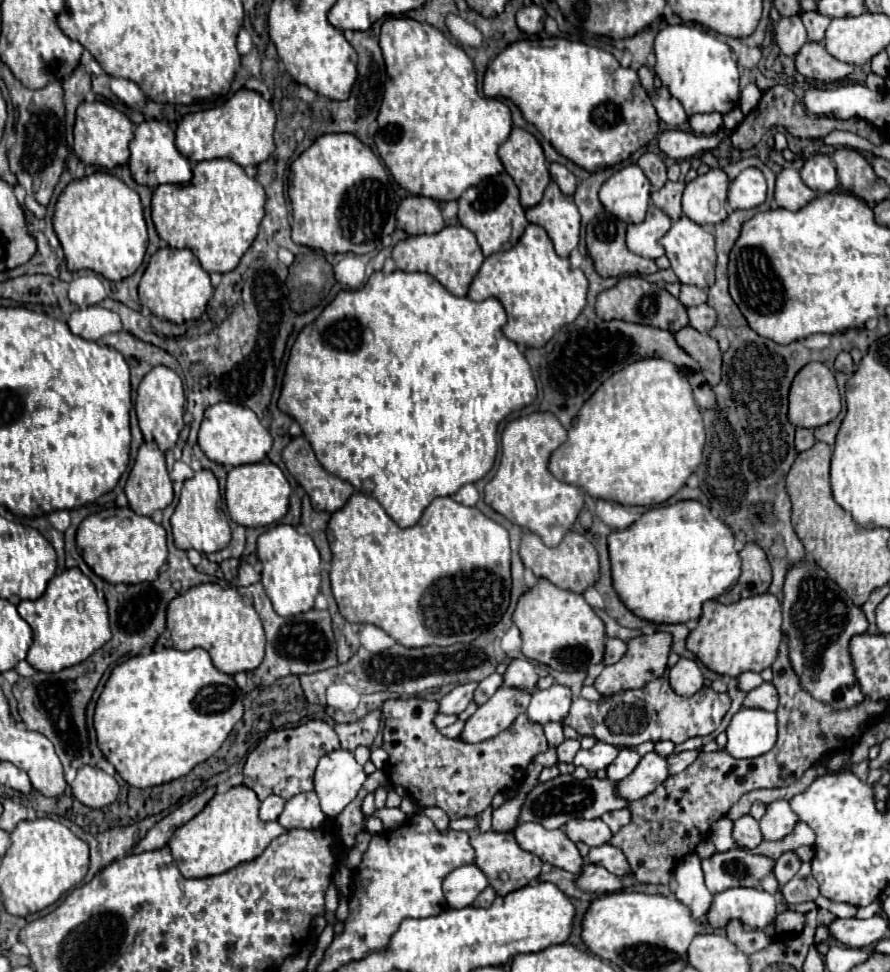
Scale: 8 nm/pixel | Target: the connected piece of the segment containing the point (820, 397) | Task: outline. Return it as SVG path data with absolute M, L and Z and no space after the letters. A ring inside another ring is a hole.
M807 363L793 379L789 389L789 419L795 427L819 427L833 421L841 411L841 395L833 373L823 363Z

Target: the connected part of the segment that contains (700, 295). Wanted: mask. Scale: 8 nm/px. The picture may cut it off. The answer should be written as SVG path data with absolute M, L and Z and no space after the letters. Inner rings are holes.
M681 283L681 295L679 295L681 303L685 307L691 307L691 305L701 305L707 301L707 293L699 287L693 287L693 285L683 285Z

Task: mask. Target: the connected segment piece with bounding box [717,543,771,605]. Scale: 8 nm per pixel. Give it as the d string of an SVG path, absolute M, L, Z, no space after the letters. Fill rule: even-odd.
M745 543L745 547L739 551L739 557L743 561L741 577L733 589L729 589L727 593L717 597L719 603L729 605L729 603L735 603L743 597L767 593L767 589L769 589L771 565L767 561L765 551L755 543Z

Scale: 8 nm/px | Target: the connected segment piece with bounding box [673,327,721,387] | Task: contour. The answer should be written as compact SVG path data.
M683 327L677 333L673 333L673 337L675 343L699 363L707 383L711 387L717 385L721 379L721 351L717 341L707 333L695 331L693 327Z

